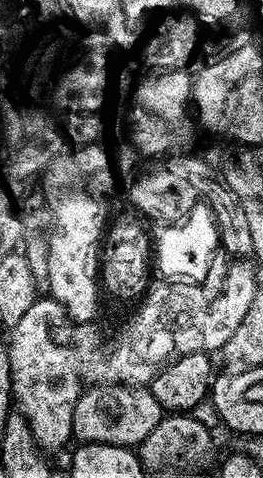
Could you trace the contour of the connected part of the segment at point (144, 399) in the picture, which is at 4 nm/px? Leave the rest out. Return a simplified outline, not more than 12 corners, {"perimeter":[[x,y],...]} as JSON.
{"perimeter":[[89,387],[81,443],[137,447],[162,416],[147,387]]}

